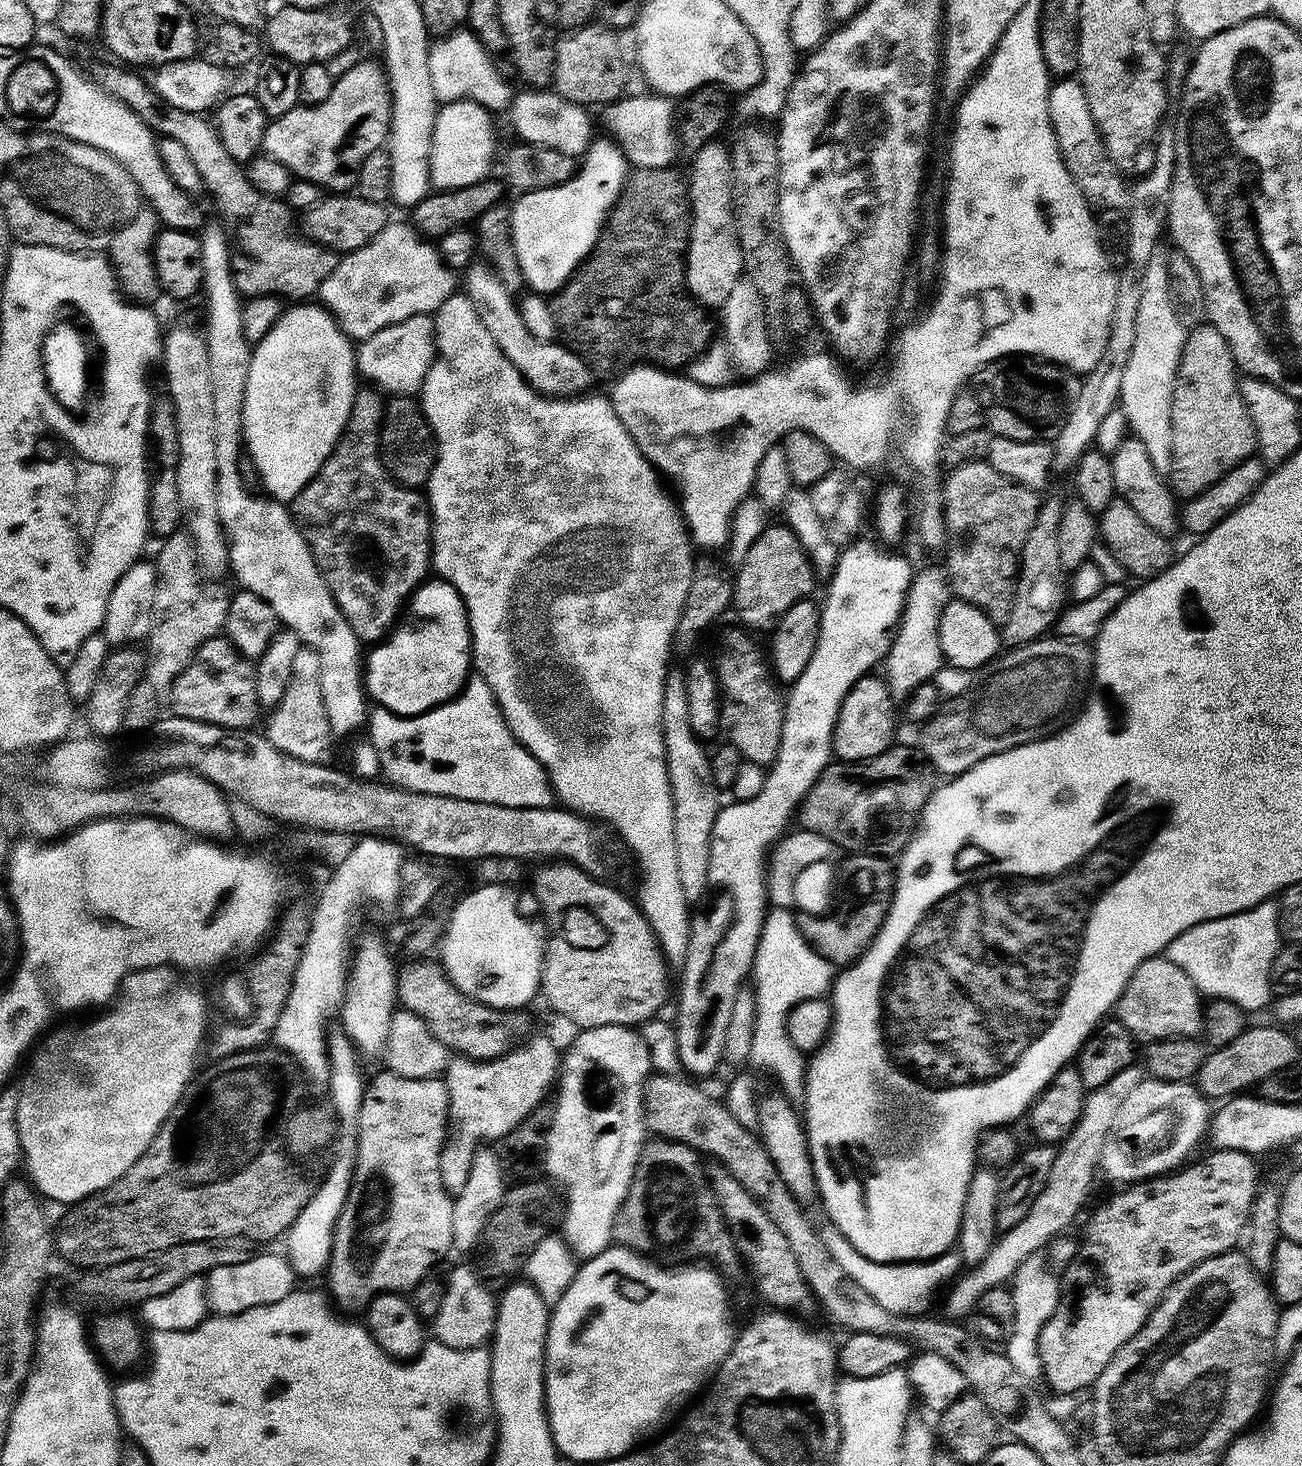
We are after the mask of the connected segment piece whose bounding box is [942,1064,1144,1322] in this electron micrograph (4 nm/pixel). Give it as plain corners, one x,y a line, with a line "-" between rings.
1135,1064
1119,1071
1105,1085
1091,1089
1085,1095
1082,1114
1071,1134
1061,1141
1054,1164
1050,1166
1050,1178
1046,1178
1046,1186
1042,1186
1042,1194
1034,1198
1034,1206
1030,1206
1026,1218
1022,1218
1018,1226
1000,1232
992,1244
990,1254
982,1262
969,1267
951,1285
953,1288
944,1300
943,1319
967,1321
968,1315
978,1306
978,1298
982,1298
986,1290
1005,1287
1028,1256
1045,1249
1050,1241
1065,1231
1063,1228
1071,1226
1072,1219
1079,1214
1080,1207
1092,1192
1092,1179
1103,1159
1105,1142
1116,1115
1127,1095
1143,1085
1142,1078
1144,1079
1143,1069

